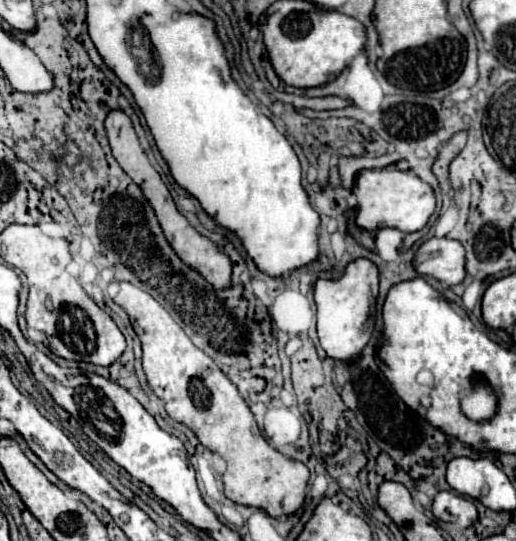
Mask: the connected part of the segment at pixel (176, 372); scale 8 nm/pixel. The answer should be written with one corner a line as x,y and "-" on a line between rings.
120,282
120,292
114,302
126,310
140,338
144,352
142,368
148,386
164,400
170,418
186,424
208,450
218,452
226,460
228,470
222,476
226,496
236,504
262,508
272,518
296,512
306,494
306,464
286,458
268,444
238,388
210,356
192,344
162,304
130,282

